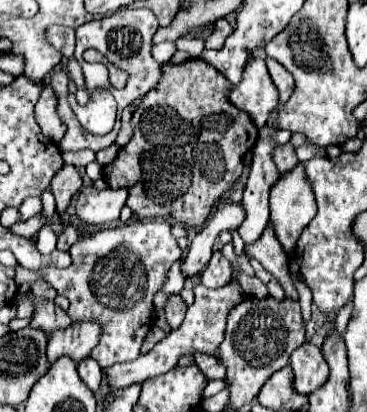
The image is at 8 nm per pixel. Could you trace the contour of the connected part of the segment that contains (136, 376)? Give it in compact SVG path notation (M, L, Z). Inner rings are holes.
M234 280L228 286L224 286L222 290L210 290L210 288L202 286L202 284L198 284L194 288L194 304L188 306L182 324L174 332L170 332L164 340L160 340L148 354L132 360L132 362L122 362L122 364L114 364L114 366L106 368L106 378L108 378L110 390L126 388L126 386L130 386L134 382L144 382L146 378L154 378L154 376L166 374L178 364L180 356L186 356L186 354L202 352L202 354L218 358L218 346L222 344L224 330L226 330L226 316L244 298L246 296L244 296L238 280Z

